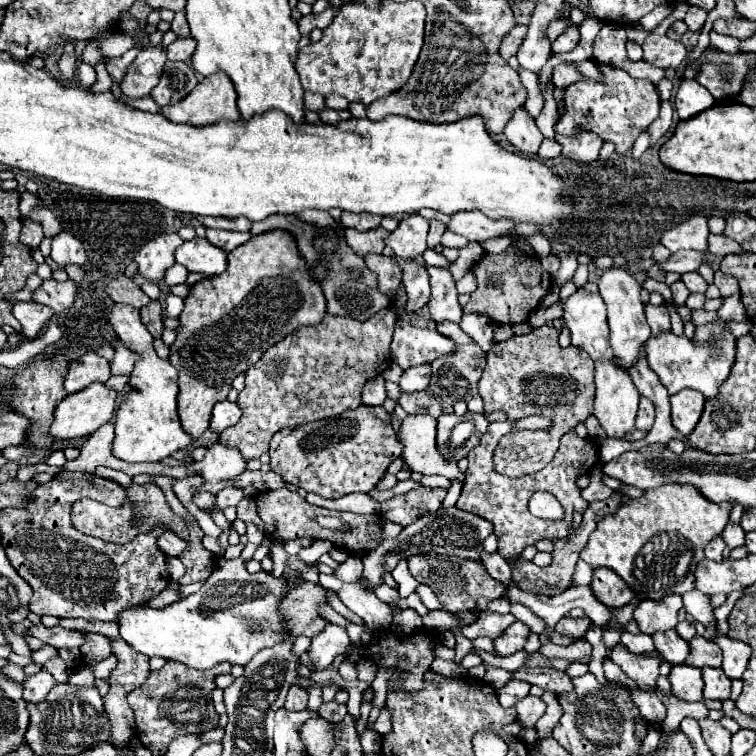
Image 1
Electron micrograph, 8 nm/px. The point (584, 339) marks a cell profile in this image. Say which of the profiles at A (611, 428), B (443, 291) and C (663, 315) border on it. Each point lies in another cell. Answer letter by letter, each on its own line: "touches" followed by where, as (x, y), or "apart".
A: touches (605, 360)
B: apart
C: apart

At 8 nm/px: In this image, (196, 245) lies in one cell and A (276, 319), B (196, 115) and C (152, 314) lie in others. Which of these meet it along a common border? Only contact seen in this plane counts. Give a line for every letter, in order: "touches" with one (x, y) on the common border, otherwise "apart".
A: touches (225, 267)
B: apart
C: apart

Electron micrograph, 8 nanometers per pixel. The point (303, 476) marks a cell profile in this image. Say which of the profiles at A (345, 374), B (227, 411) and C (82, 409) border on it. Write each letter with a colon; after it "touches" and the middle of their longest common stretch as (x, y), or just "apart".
A: touches (310, 422)
B: apart
C: apart

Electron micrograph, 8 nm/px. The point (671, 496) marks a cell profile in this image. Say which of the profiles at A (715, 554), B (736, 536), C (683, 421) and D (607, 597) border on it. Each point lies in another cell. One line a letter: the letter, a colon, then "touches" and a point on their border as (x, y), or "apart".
A: touches (707, 543)
B: touches (725, 526)
C: apart
D: touches (620, 577)

